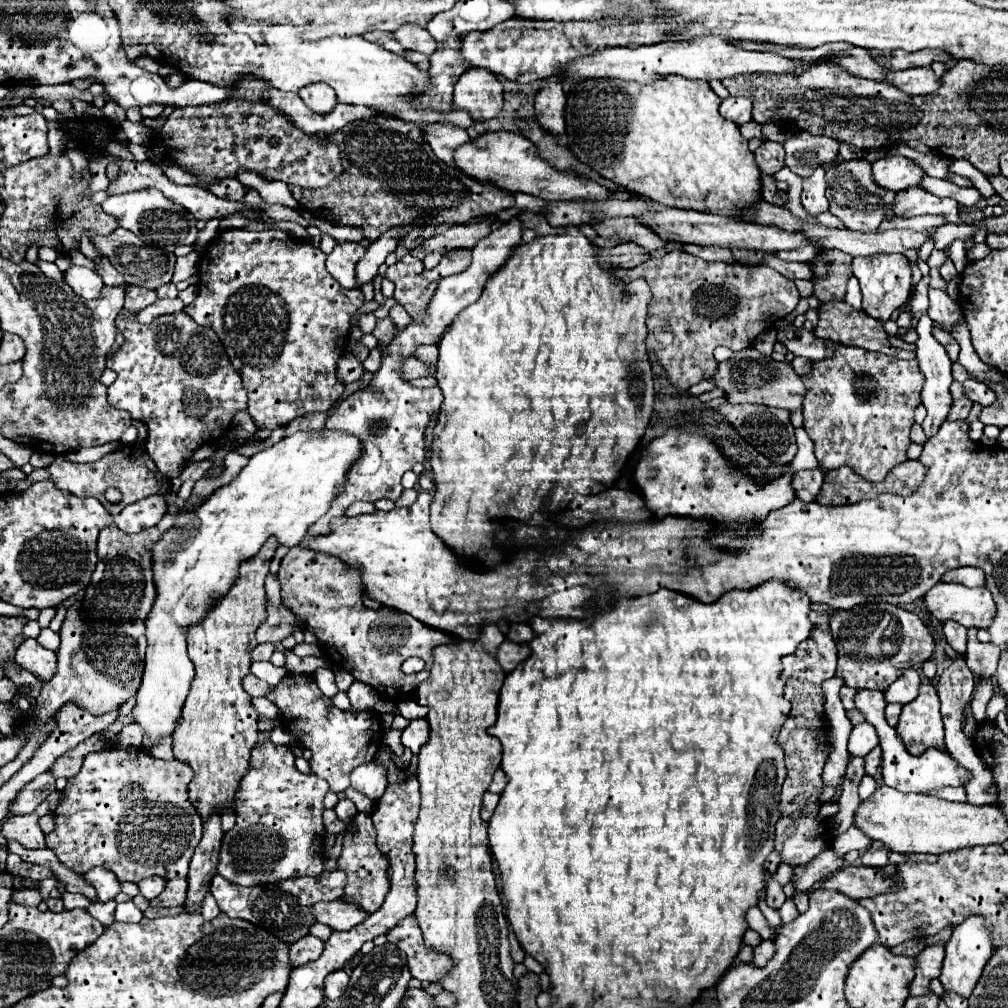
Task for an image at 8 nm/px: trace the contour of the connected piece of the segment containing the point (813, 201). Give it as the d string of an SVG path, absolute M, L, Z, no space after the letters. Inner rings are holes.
M816 166L808 178L802 180L802 206L810 214L820 214L828 210L828 198L826 198L826 180L824 180L824 168Z

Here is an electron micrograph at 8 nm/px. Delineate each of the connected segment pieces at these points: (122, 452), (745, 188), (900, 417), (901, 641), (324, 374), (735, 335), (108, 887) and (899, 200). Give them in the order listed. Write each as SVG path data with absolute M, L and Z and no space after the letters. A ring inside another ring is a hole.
M140 444L122 446L122 448L106 454L104 458L100 458L96 462L90 462L90 464L76 464L76 462L70 462L68 458L64 458L64 456L56 456L56 460L48 466L48 472L50 472L50 480L54 482L56 488L70 490L76 496L96 496L113 516L122 512L128 504L132 504L136 500L142 500L142 498L148 498L148 496L154 496L154 494L166 496L170 506L174 504L174 494L170 492L170 480L164 478L158 472L156 464L152 462L148 452ZM108 486L114 486L122 492L122 502L110 504L104 498L104 490ZM164 488L168 488L168 492Z
M664 76L644 86L636 84L636 90L628 90L624 80L582 80L570 88L566 100L568 148L582 164L630 192L644 194L672 208L738 218L736 210L760 200L760 170L738 126L718 114L720 102L708 82L682 76Z
M838 346L832 358L814 362L810 374L802 376L806 384L804 398L804 430L814 442L814 454L822 468L828 472L832 468L850 466L858 476L868 482L880 482L888 472L906 462L906 450L910 446L910 428L914 424L914 410L920 404L920 390L924 386L924 376L918 368L918 360L900 360L886 354L872 354L868 350Z
M872 602L852 610L838 610L832 614L830 630L838 646L836 676L840 676L850 688L858 690L886 690L904 668L926 662L935 648L934 638L924 622L914 612L892 604Z
M226 230L218 238L214 238L204 252L200 254L200 284L198 284L198 296L192 304L184 308L184 312L200 326L210 326L220 342L224 344L224 350L234 366L234 370L242 376L244 390L248 392L248 412L256 424L258 430L274 430L280 424L292 422L296 416L308 414L308 412L324 412L328 410L344 392L344 384L336 378L336 362L344 354L348 346L348 336L350 336L350 320L358 312L358 308L364 304L364 294L360 288L342 288L324 268L326 254L320 248L314 248L312 244L298 240L286 232L280 230L262 230L262 232L250 232L250 230Z
M684 250L668 252L662 258L650 258L636 268L620 270L616 276L624 282L634 278L644 278L648 282L652 302L646 318L646 346L656 354L670 382L680 390L688 390L718 370L712 356L716 346L726 346L734 352L748 348L758 334L772 328L776 320L788 316L800 300L794 282L768 266L706 262Z
M92 868L84 874L84 878L86 878L86 882L90 882L94 886L98 902L108 902L120 892L118 878L106 868Z
M912 186L896 194L894 214L902 218L912 218L920 214L942 214L946 222L960 222L958 202L954 198L940 198L920 190L920 186Z

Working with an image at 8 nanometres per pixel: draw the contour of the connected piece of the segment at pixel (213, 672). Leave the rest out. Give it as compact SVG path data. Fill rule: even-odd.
M270 538L254 558L244 560L228 594L210 606L200 624L188 626L188 656L196 666L196 678L174 730L174 758L188 762L194 770L188 800L202 818L214 810L222 812L226 806L234 806L234 794L248 768L250 750L258 742L258 712L242 688L242 678L250 672L250 650L258 646L254 632L266 620L264 580L276 548L278 542Z

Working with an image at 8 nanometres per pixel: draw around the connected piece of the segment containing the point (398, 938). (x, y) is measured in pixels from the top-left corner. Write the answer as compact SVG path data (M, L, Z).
M416 916L404 918L386 932L388 942L394 942L406 956L408 956L408 968L410 974L418 980L436 982L438 978L444 978L454 966L452 958L444 952L434 952L424 946L424 938L420 934L420 926L416 922Z

